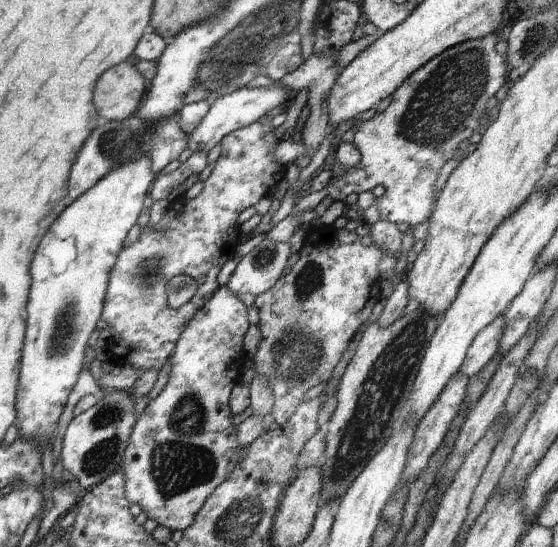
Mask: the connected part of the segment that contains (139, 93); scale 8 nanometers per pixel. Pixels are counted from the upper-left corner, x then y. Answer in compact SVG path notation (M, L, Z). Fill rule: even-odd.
M130 63L108 69L94 87L94 105L107 121L124 121L141 106L148 83Z

